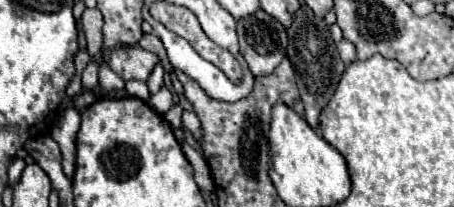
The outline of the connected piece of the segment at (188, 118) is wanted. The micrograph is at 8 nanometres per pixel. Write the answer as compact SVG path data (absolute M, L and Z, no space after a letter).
M183 112L183 126L185 130L189 130L197 140L201 138L201 130L199 130L199 120L195 118L193 112Z

